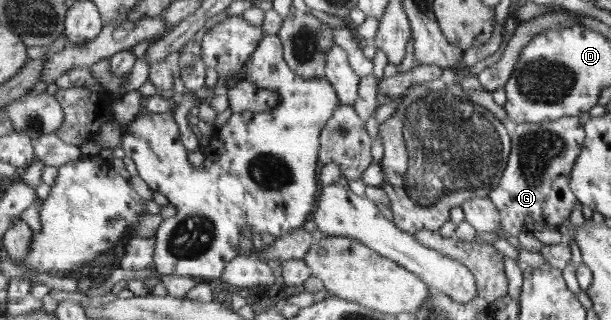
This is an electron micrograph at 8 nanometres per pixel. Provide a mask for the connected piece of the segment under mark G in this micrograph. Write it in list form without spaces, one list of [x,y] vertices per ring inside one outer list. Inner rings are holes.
[[[562,117],[554,121],[541,123],[517,123],[510,131],[512,136],[511,155],[500,186],[494,188],[490,198],[496,203],[502,214],[502,228],[498,232],[518,236],[520,232],[533,230],[558,229],[576,205],[581,204],[571,187],[571,176],[574,165],[582,153],[586,129],[579,117]]]

